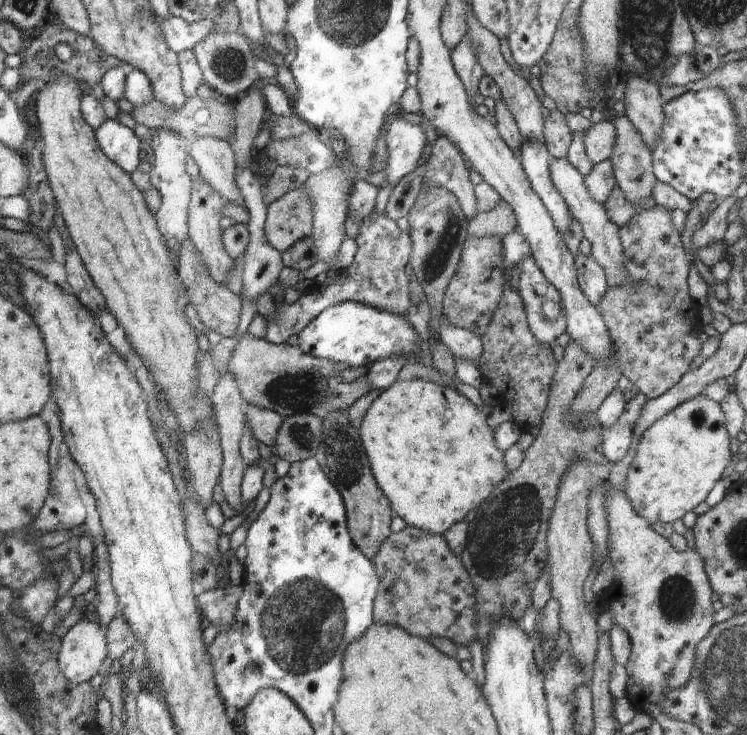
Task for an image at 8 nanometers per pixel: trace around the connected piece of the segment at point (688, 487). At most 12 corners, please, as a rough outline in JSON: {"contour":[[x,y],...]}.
{"contour":[[698,395],[642,434],[624,488],[650,524],[704,502],[730,464]]}

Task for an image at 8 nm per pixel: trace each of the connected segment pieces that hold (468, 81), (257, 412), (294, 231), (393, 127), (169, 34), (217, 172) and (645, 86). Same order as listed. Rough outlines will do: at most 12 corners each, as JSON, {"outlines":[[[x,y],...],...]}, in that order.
{"outlines":[[[468,34],[451,52],[456,74],[464,84],[468,102],[474,98],[484,72],[472,50]],[[245,405],[252,434],[276,444],[284,418],[270,409]],[[304,190],[268,204],[266,239],[280,253],[311,237]],[[404,113],[390,122],[385,182],[396,187],[421,164],[428,136]],[[213,13],[194,23],[158,18],[169,48],[192,51],[214,31]],[[198,138],[188,149],[206,184],[245,207],[229,142]],[[626,80],[625,116],[654,152],[662,136],[662,100],[656,84]]]}

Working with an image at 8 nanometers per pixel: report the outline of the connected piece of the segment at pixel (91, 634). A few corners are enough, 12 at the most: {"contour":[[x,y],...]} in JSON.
{"contour":[[80,619],[61,638],[59,667],[90,681],[106,658],[98,622]]}

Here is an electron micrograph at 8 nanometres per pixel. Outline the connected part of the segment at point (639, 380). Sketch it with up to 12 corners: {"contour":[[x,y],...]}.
{"contour":[[662,206],[619,228],[626,282],[598,305],[648,399],[700,350],[688,258]]}

